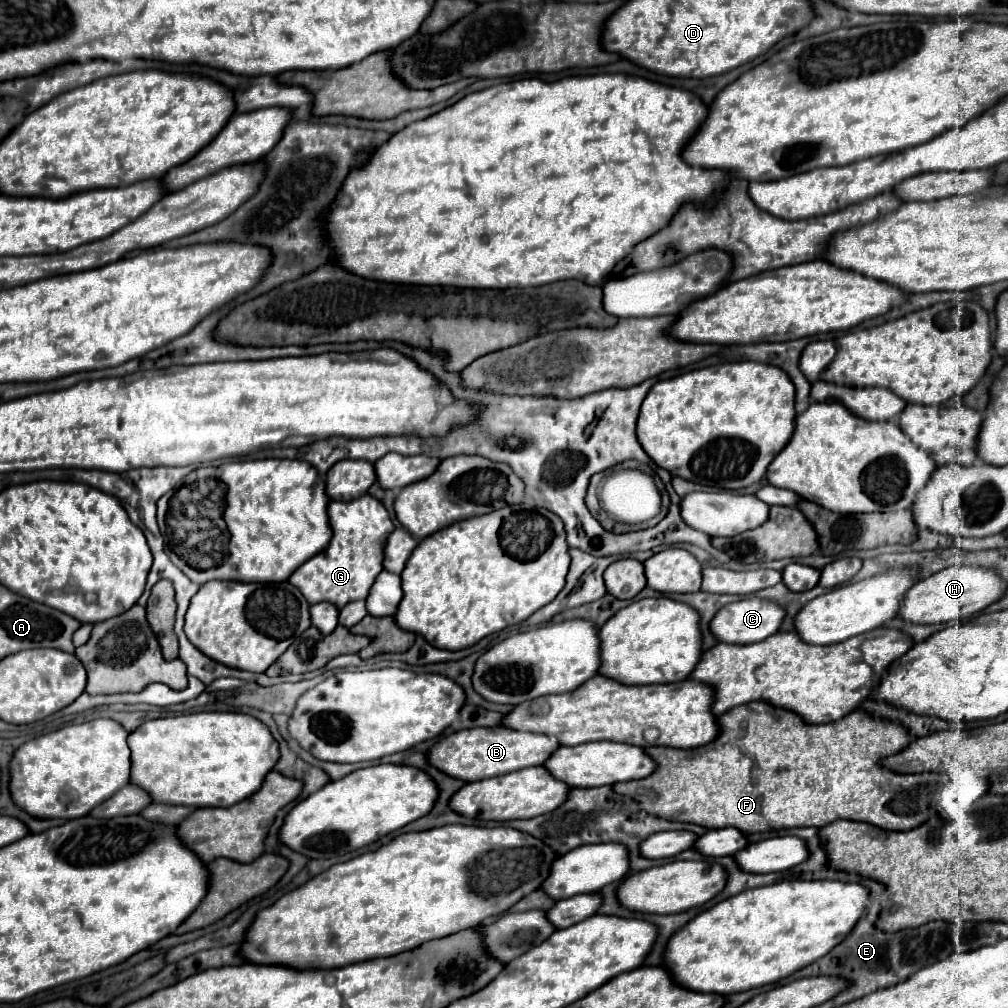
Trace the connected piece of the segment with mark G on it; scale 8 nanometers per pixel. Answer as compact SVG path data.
M363 495L355 501L331 501L327 511L333 529L329 547L305 561L289 577L289 583L295 585L311 605L329 601L341 609L349 601L367 597L375 577L383 571L383 545L395 527L389 511L371 495Z

